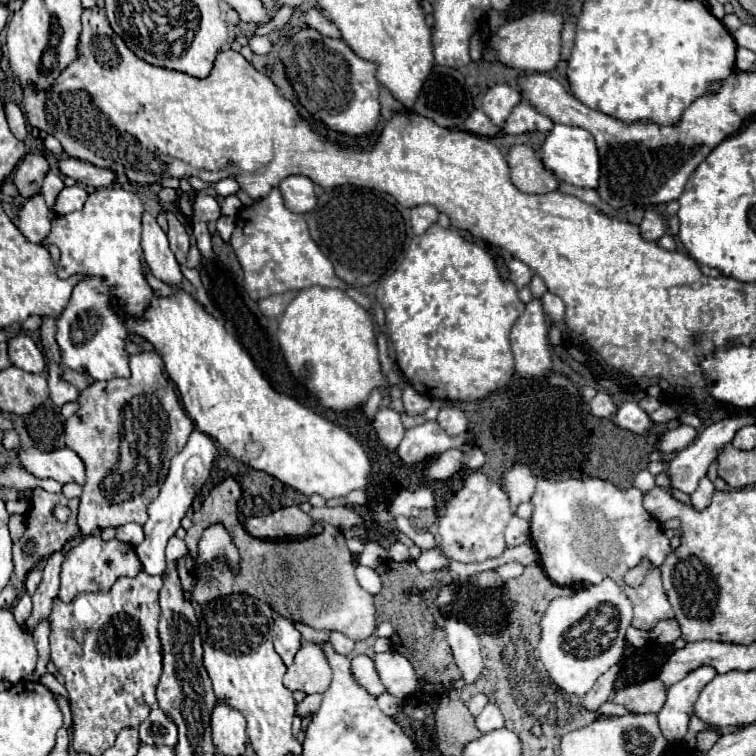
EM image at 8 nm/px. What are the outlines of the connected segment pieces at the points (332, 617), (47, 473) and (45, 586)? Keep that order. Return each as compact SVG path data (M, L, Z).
M226 478L220 482L208 498L202 502L200 512L192 516L192 528L186 532L184 542L196 560L196 542L202 536L202 530L214 522L222 522L228 532L234 536L234 542L242 556L242 572L240 576L232 576L226 568L218 566L216 570L208 570L208 578L200 578L194 584L194 600L200 604L228 594L248 594L264 600L272 610L280 616L290 618L292 622L300 622L318 630L336 630L348 636L350 640L366 640L376 630L376 608L372 594L360 588L354 576L354 558L346 548L344 534L326 524L324 532L318 536L308 536L306 540L260 540L250 536L244 526L238 522L238 500L242 496L242 486L234 478Z
M36 448L20 452L24 468L36 478L52 478L60 484L78 482L84 484L84 462L70 448L40 452Z
M64 550L54 552L52 556L48 556L48 560L44 562L44 580L42 584L36 588L32 602L32 616L24 622L28 630L34 630L34 626L42 620L48 618L52 612L52 604L58 598L58 588L60 588L60 564L64 562L64 556L68 556Z

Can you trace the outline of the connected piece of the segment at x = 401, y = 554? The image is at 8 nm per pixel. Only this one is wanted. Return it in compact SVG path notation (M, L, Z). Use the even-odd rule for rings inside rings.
M394 542L388 550L388 558L392 558L394 562L404 562L410 558L410 548L404 546L402 542Z

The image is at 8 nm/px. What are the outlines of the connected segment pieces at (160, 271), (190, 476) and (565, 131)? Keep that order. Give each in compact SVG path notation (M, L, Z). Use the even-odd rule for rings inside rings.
M144 212L142 216L142 252L144 252L144 260L148 262L156 278L160 278L164 284L174 288L182 286L184 276L180 264L168 246L168 238L164 230L158 226L156 218L148 212Z
M194 430L184 446L184 450L180 454L176 454L172 458L172 466L170 472L166 476L166 482L160 488L158 498L148 506L148 522L144 524L144 542L136 546L136 554L142 562L142 568L150 574L150 576L164 576L166 572L166 556L164 556L164 548L170 536L174 536L174 532L180 526L180 520L186 516L196 492L202 488L202 484L206 482L210 468L212 468L212 460L216 456L216 444L212 442L210 436L206 436L200 430Z
M554 124L552 132L542 144L540 154L542 154L544 166L552 170L558 180L580 188L596 188L600 180L600 158L598 158L592 134L588 130L566 126L566 124Z

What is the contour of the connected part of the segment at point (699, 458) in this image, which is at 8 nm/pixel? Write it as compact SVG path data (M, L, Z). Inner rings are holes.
M752 414L734 416L710 424L688 448L678 452L670 462L668 476L672 484L682 492L692 494L696 490L696 484L706 476L708 466L716 460L718 450L724 444L730 444L736 430L740 430L746 424L754 424Z

